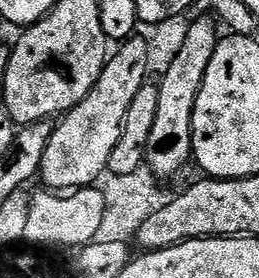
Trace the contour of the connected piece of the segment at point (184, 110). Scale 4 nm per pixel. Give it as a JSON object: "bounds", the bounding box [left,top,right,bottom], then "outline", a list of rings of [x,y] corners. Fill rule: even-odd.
{"bounds":[146,16,220,179],"outline":[[[213,16],[189,22],[185,27],[186,34],[183,35],[166,74],[163,75],[162,81],[157,82],[160,104],[156,110],[156,124],[153,125],[152,135],[148,138],[146,165],[158,179],[174,177],[186,164],[191,164],[194,152],[192,115],[196,107],[196,95],[204,83],[204,71],[208,71],[208,63],[212,63],[212,55],[216,55],[216,47],[220,40],[220,25]]]}

